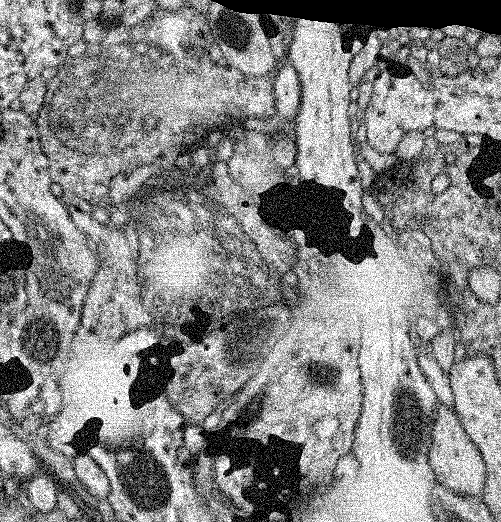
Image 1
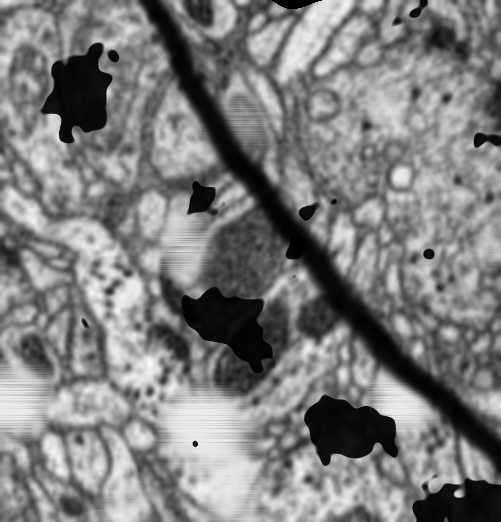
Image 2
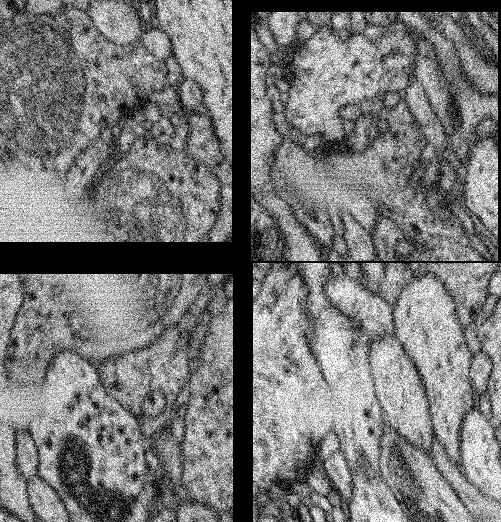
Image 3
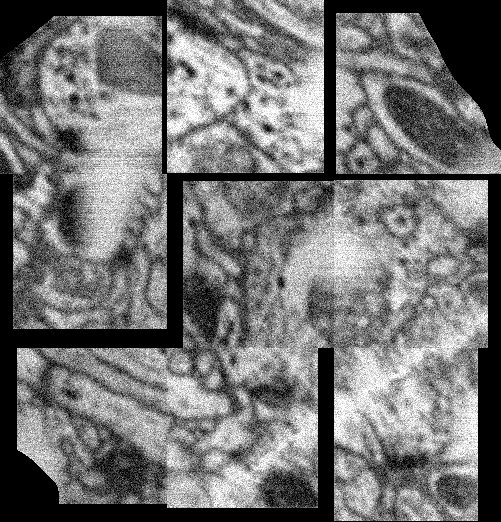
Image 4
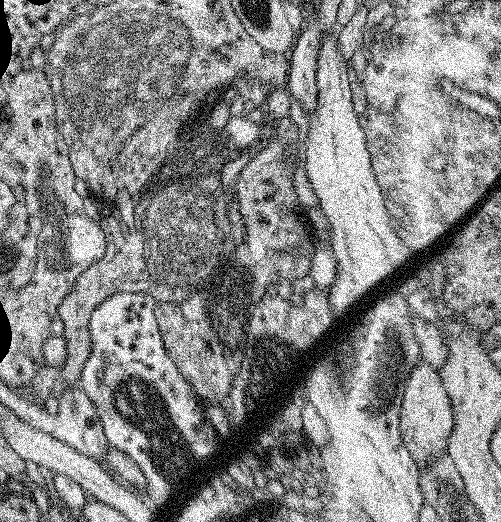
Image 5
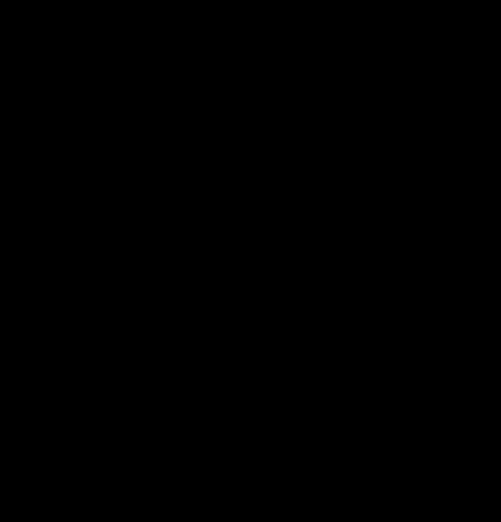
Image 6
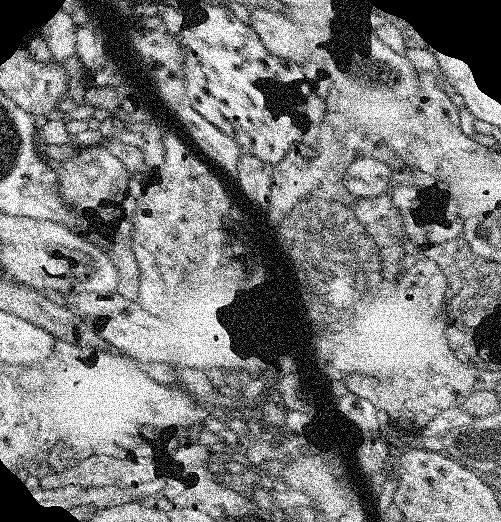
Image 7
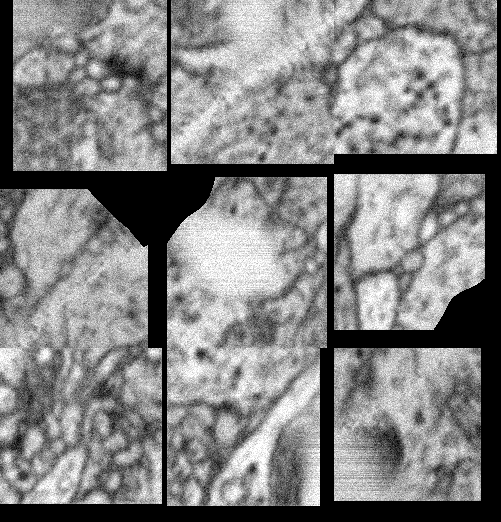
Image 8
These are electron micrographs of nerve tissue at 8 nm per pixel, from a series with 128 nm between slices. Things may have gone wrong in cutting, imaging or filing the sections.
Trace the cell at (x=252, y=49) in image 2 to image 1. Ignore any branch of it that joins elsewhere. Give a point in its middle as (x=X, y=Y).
(x=363, y=60)

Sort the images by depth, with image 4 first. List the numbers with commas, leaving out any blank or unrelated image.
4, 7, 8, 3, 1, 5, 2

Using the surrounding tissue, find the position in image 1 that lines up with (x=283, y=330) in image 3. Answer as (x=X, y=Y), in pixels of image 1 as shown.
(x=351, y=353)

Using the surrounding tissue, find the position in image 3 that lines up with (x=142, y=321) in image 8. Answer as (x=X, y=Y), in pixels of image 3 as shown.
(x=356, y=80)

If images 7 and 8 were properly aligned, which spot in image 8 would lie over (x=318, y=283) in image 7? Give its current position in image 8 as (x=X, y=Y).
(x=63, y=166)

